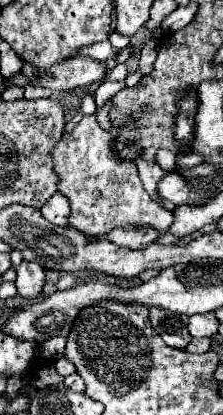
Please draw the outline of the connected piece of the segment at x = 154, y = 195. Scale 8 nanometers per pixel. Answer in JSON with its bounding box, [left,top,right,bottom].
[135,159,169,205]

